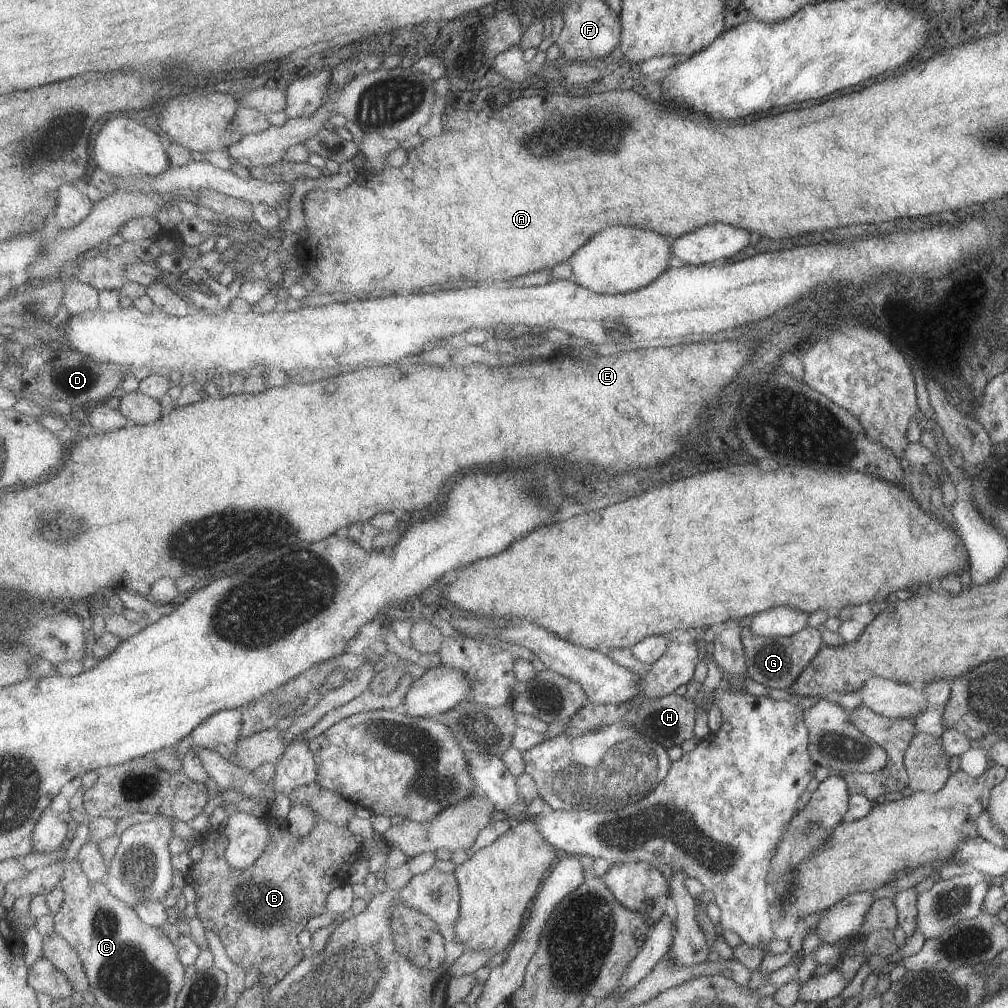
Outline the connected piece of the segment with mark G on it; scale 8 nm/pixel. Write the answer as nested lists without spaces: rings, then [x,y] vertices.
[[[809,625],[786,637],[759,636],[750,633],[749,627],[741,627],[740,641],[746,662],[747,676],[767,688],[777,689],[789,688],[796,676],[809,664],[809,661],[823,645],[821,631],[809,627]]]

